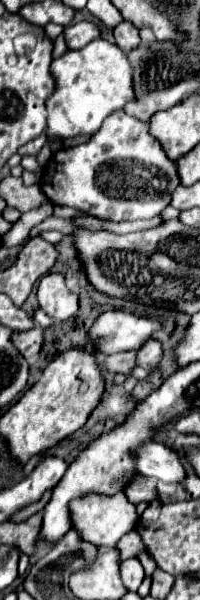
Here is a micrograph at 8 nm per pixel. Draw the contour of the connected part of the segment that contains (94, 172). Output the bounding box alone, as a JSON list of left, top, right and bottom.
[40,111,180,221]

